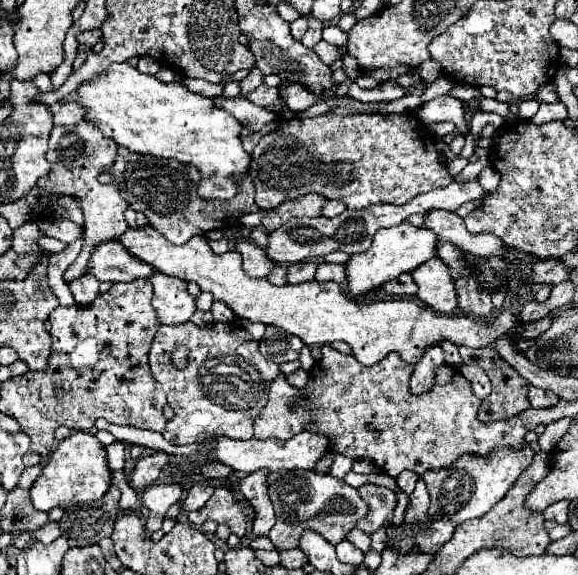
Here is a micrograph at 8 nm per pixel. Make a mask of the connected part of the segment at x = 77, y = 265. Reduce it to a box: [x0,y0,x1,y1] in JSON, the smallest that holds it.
[38,121,128,283]

